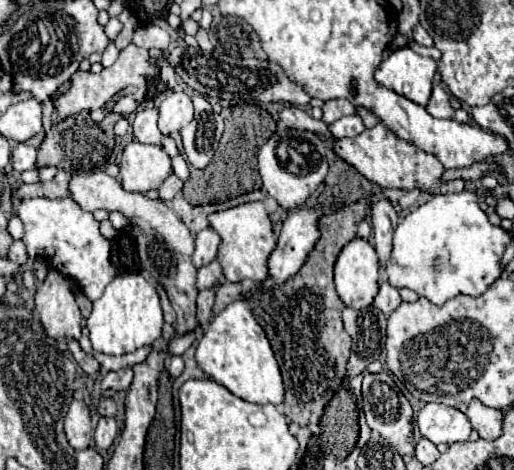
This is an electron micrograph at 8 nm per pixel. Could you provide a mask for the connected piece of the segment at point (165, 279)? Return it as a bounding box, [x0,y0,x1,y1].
[69,168,199,332]

